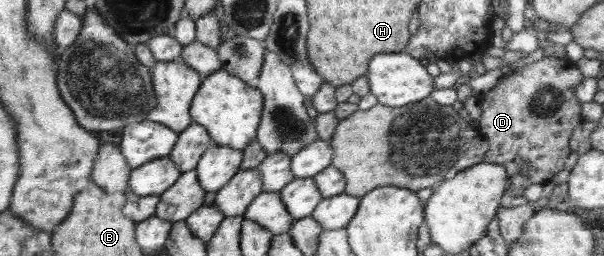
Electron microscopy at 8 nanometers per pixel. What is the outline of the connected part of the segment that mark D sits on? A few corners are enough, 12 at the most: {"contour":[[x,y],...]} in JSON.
{"contour":[[551,55],[480,97],[504,206],[564,169],[584,123],[577,66]]}

